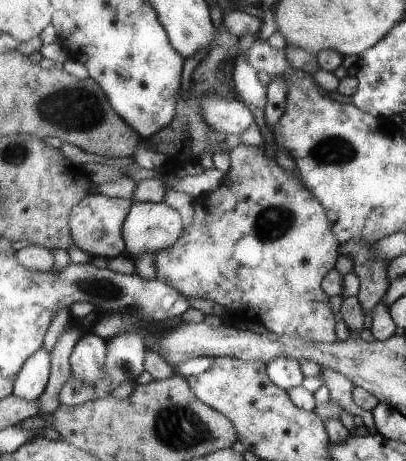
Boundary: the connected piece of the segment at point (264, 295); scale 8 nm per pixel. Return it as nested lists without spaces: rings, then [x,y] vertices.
[[[239,144],[228,154],[230,156],[230,169],[225,174],[222,184],[211,193],[204,194],[201,198],[195,198],[193,202],[193,215],[183,235],[170,247],[157,254],[157,270],[168,286],[174,287],[178,292],[187,296],[190,300],[194,298],[206,298],[223,307],[235,318],[239,312],[252,312],[251,321],[262,323],[272,333],[288,336],[301,336],[306,340],[318,341],[321,343],[335,343],[336,320],[339,315],[332,312],[330,308],[330,297],[323,289],[324,279],[328,273],[337,265],[340,254],[341,242],[335,235],[327,210],[324,205],[313,195],[313,192],[299,178],[286,171],[278,164],[275,157],[268,158],[264,155],[264,146],[253,146]]]

